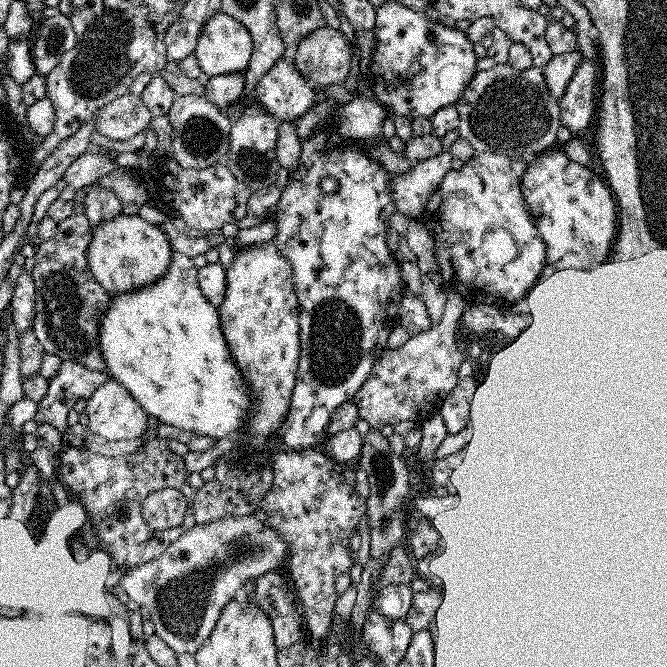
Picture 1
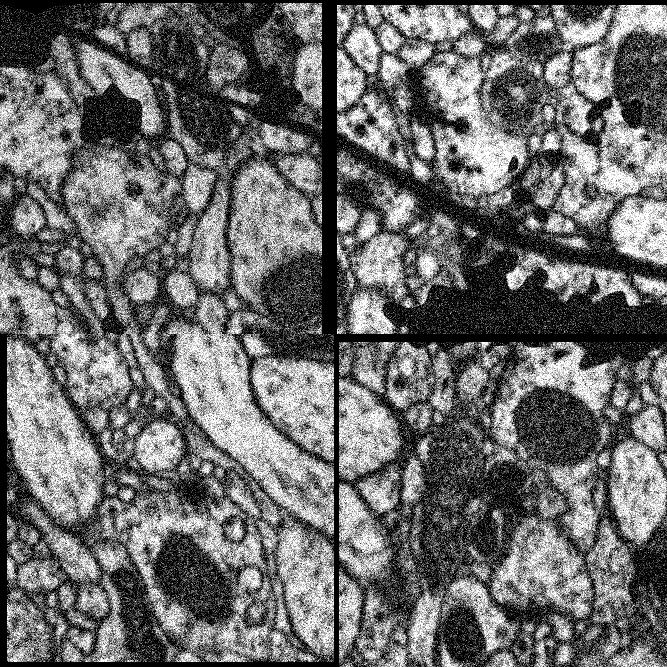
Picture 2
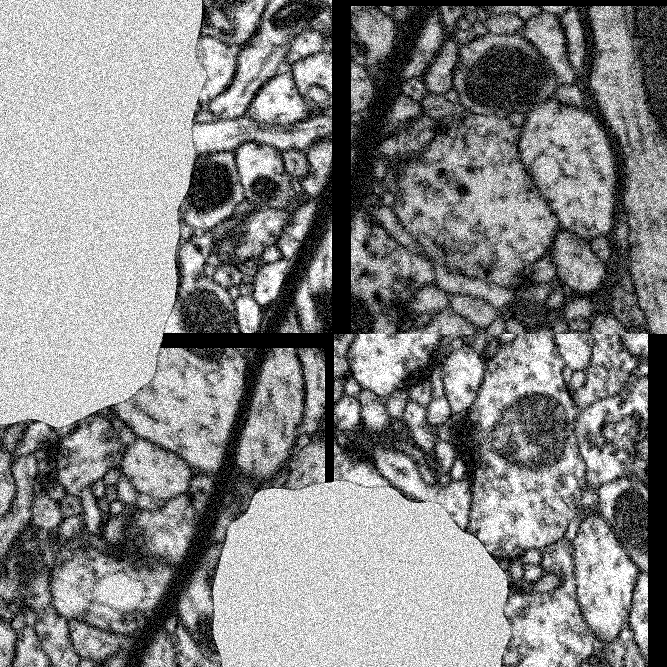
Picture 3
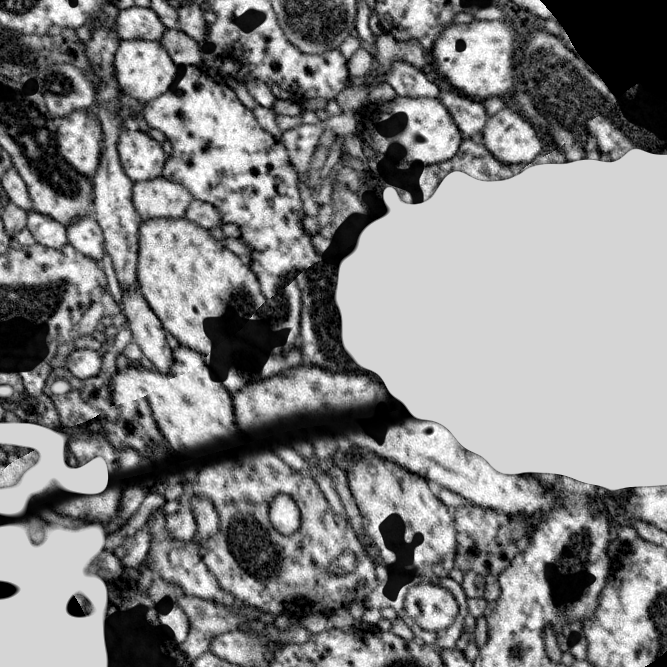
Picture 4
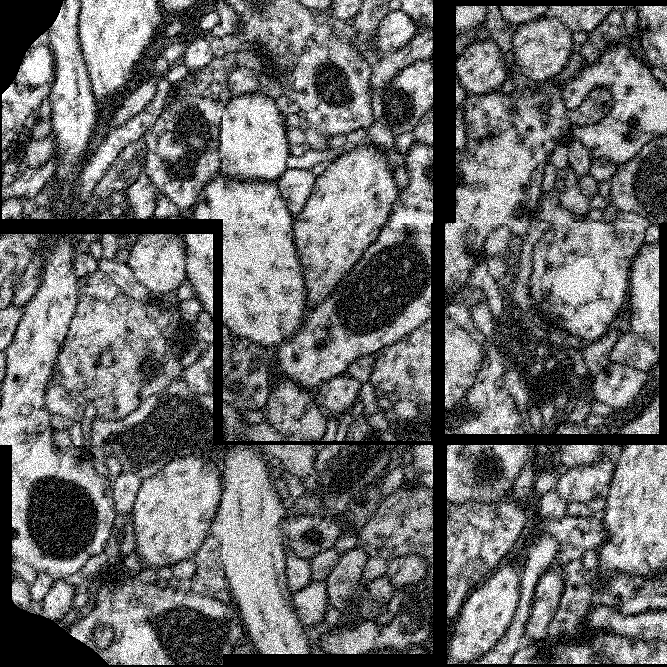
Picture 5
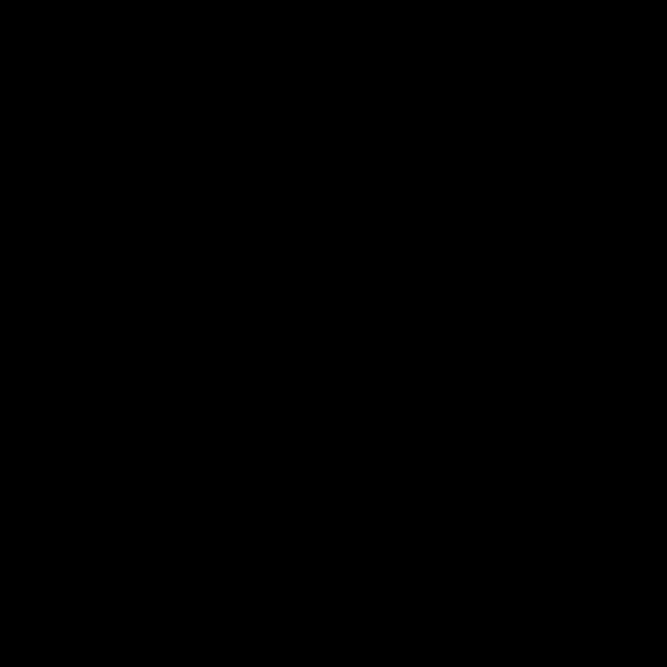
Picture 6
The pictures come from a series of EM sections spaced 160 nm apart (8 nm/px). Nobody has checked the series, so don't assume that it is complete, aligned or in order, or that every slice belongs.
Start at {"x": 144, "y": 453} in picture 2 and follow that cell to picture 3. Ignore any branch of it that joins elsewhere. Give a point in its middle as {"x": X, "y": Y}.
{"x": 153, "y": 471}

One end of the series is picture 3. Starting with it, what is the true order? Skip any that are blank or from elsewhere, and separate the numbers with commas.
3, 1, 5, 4, 2

